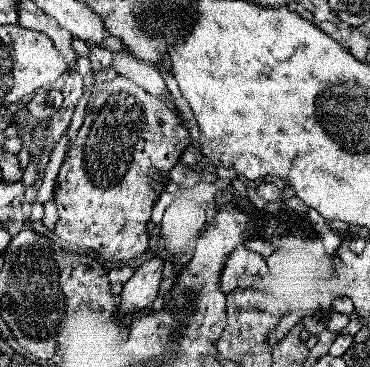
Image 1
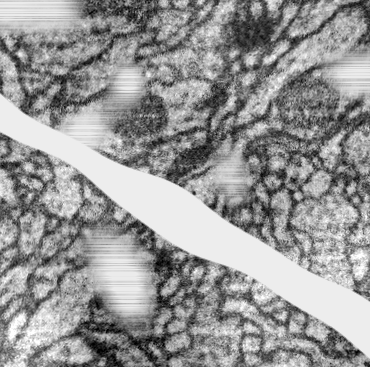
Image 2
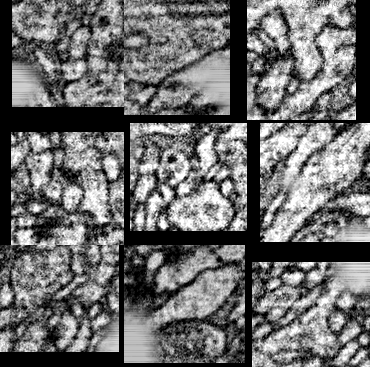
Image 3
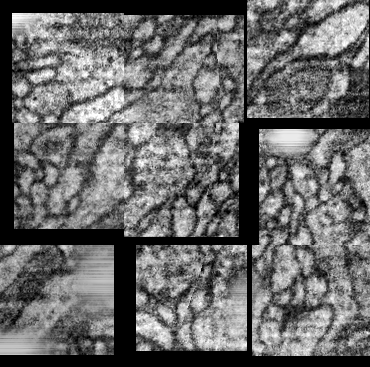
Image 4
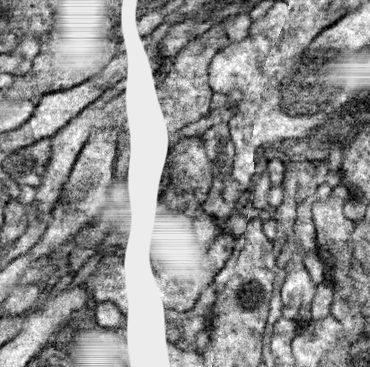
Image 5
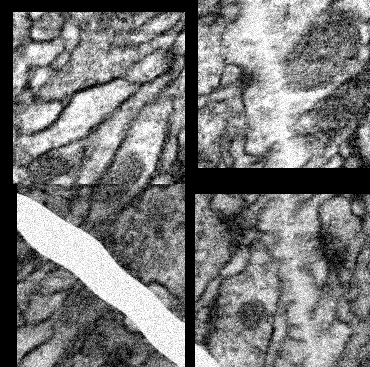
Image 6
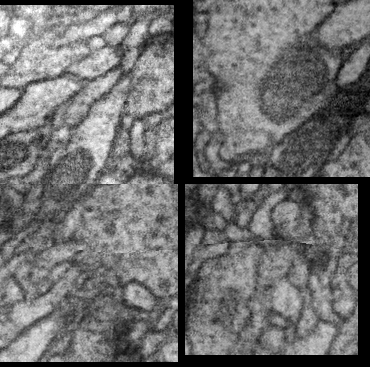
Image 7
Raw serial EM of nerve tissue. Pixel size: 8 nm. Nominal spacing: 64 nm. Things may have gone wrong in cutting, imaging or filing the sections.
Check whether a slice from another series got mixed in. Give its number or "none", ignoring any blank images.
1

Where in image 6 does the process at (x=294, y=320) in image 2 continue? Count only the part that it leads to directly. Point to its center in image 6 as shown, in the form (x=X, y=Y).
(x=326, y=314)

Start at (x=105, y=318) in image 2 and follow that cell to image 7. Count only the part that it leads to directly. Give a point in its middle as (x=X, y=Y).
(x=137, y=295)

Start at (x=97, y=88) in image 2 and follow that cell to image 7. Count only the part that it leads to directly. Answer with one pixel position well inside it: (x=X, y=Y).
(x=30, y=114)

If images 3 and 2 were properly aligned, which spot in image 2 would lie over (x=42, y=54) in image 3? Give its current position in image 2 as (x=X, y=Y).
(x=143, y=330)

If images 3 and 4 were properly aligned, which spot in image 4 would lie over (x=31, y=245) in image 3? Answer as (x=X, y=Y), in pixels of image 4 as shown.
(x=149, y=142)

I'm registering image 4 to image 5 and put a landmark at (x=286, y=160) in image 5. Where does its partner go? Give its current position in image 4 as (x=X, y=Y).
(x=287, y=168)

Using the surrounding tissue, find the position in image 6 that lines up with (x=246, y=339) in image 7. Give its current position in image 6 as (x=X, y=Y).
(x=267, y=353)

